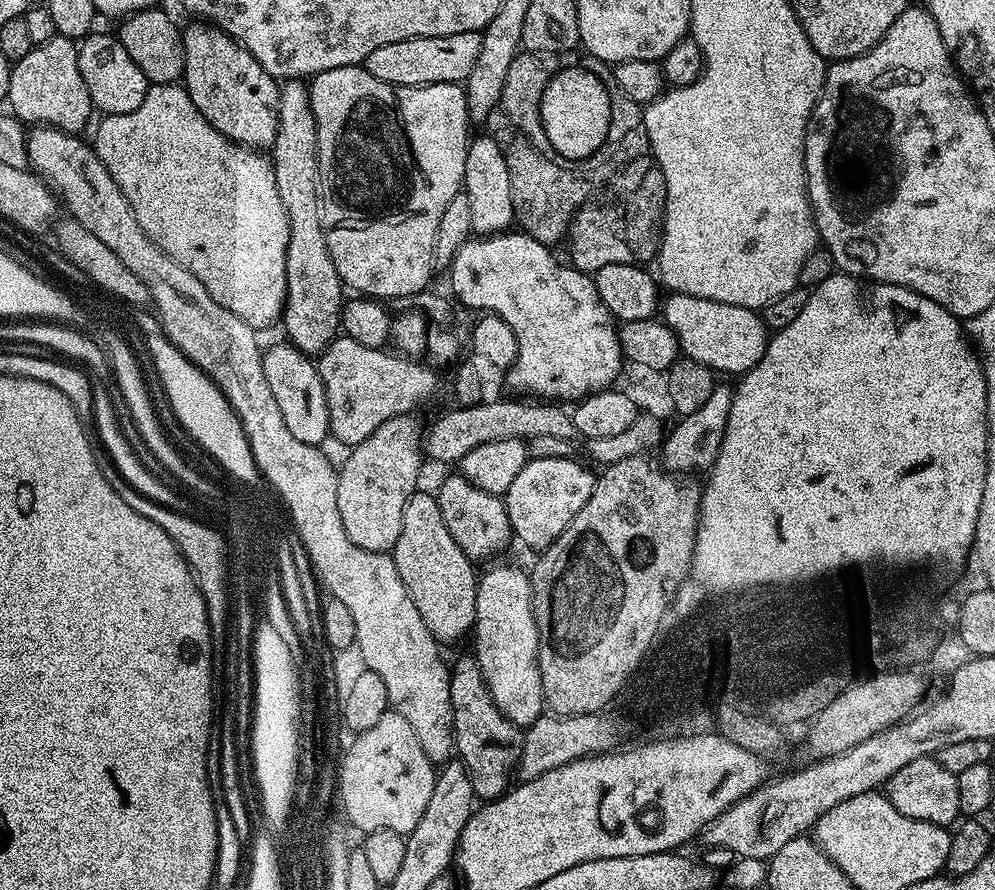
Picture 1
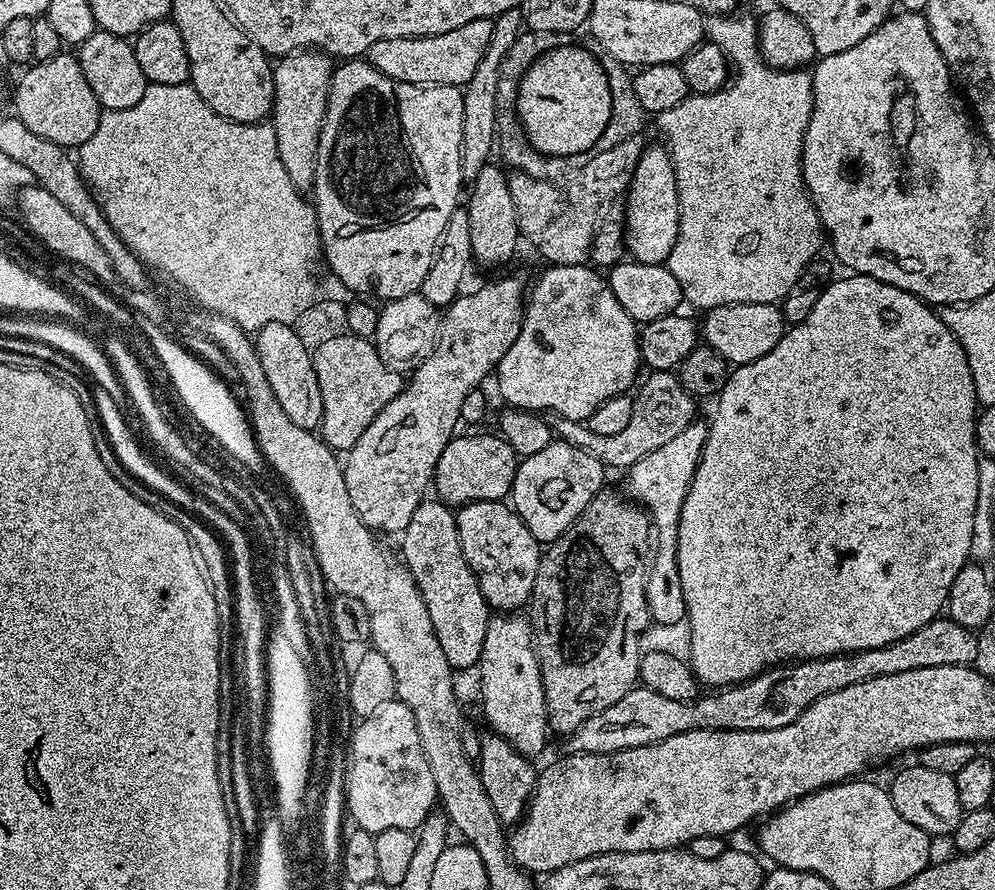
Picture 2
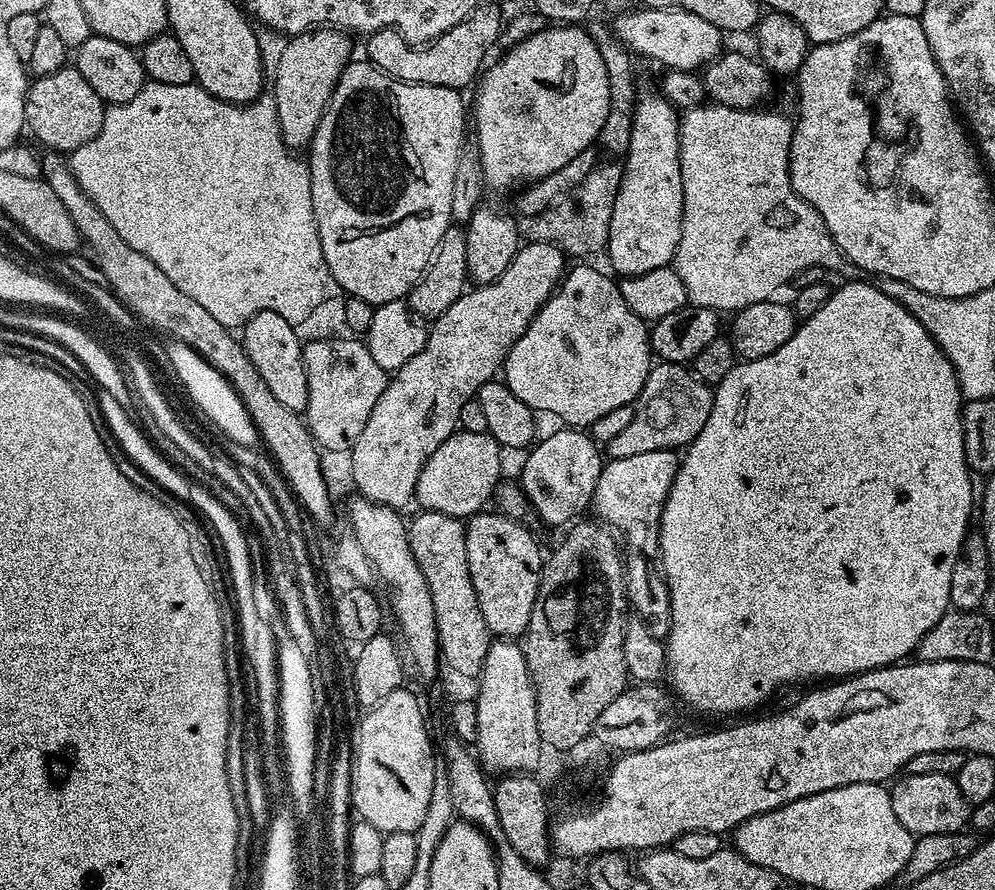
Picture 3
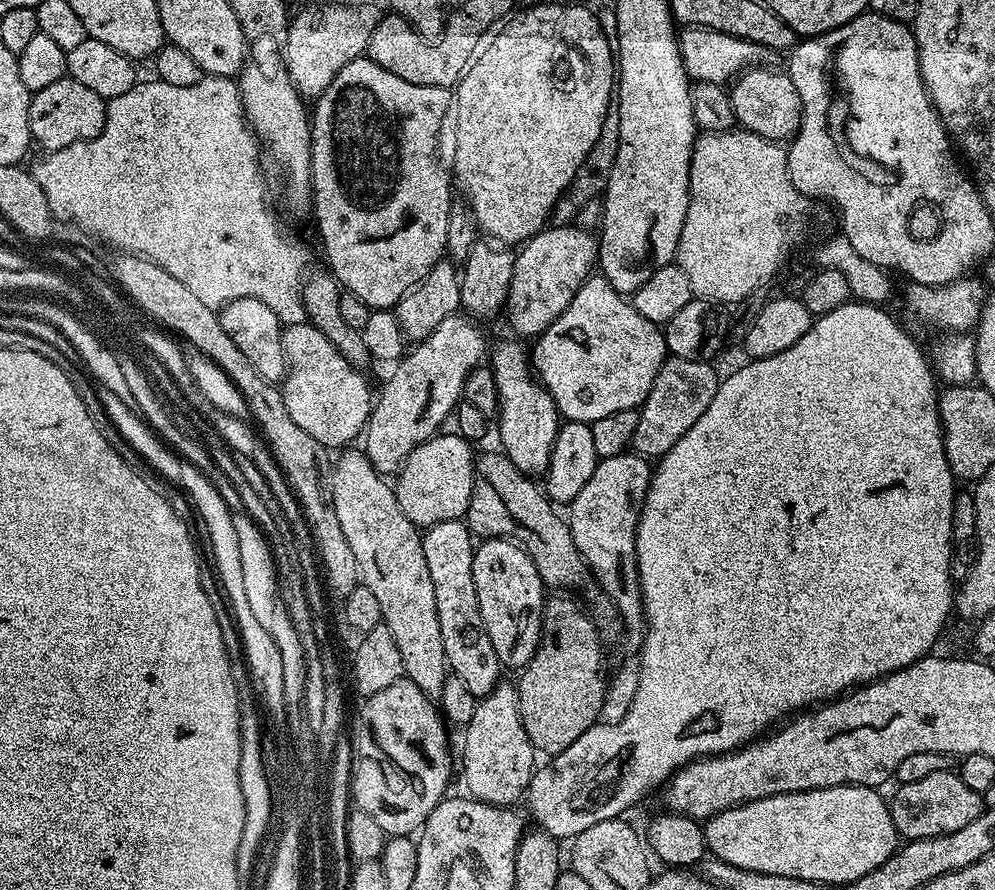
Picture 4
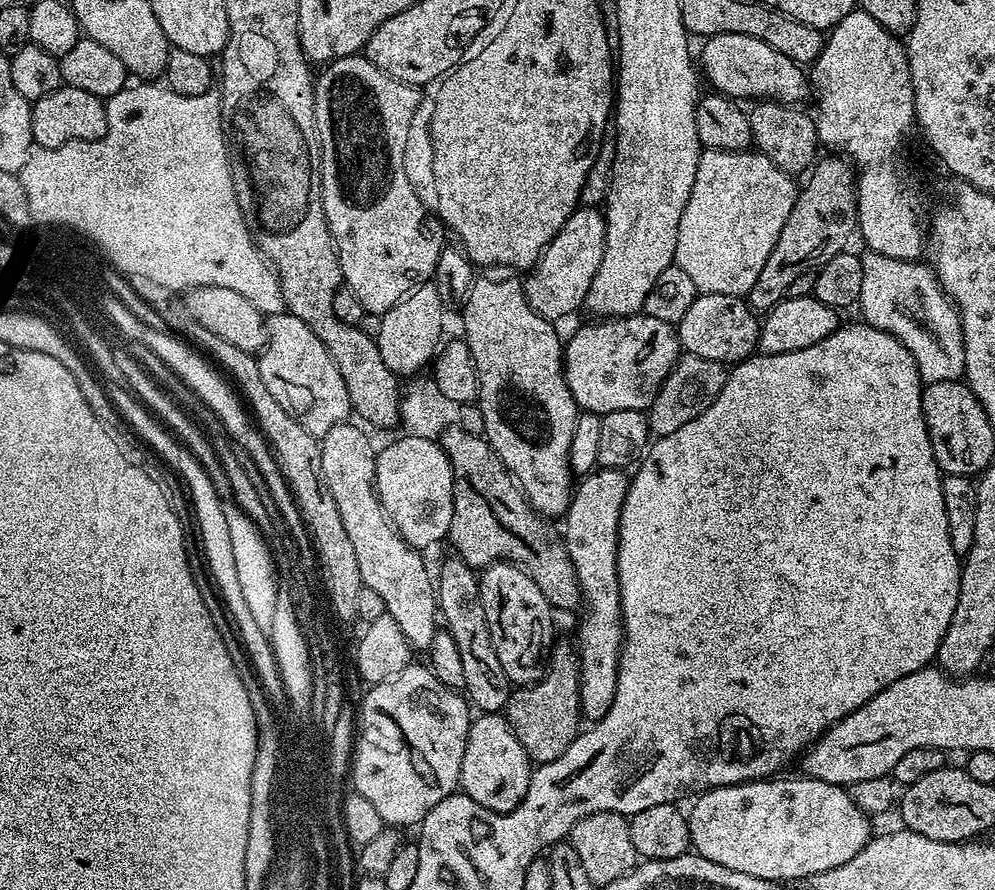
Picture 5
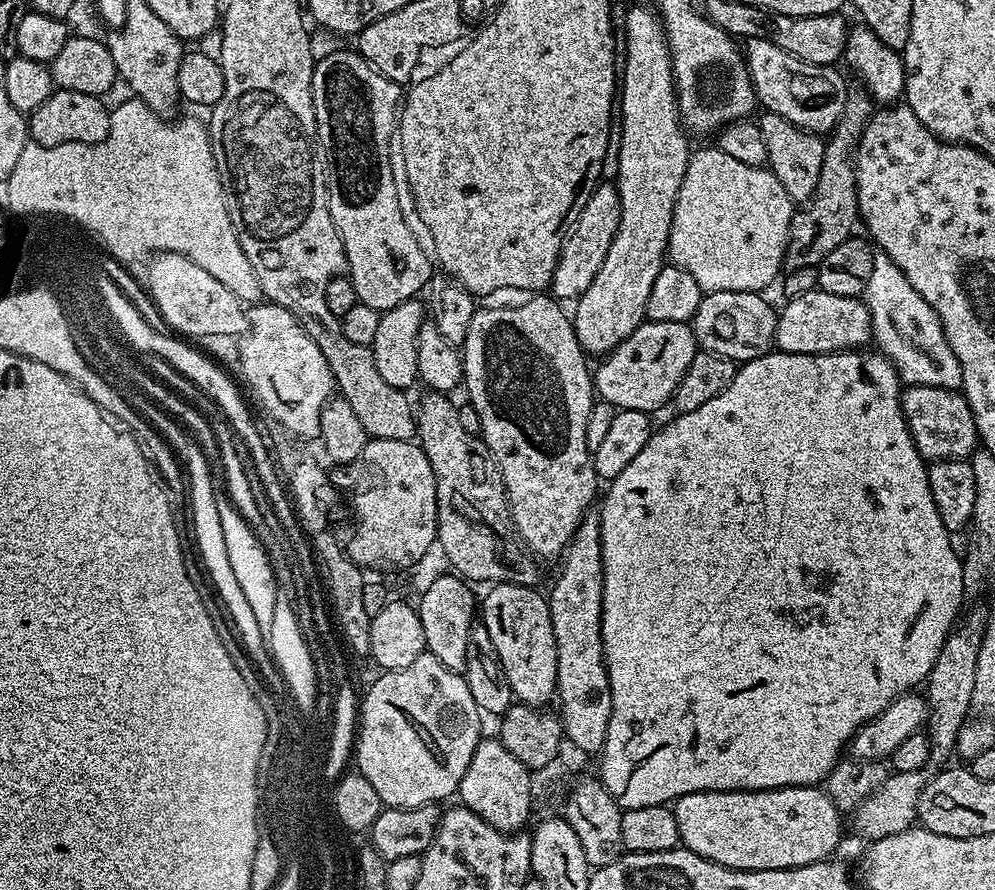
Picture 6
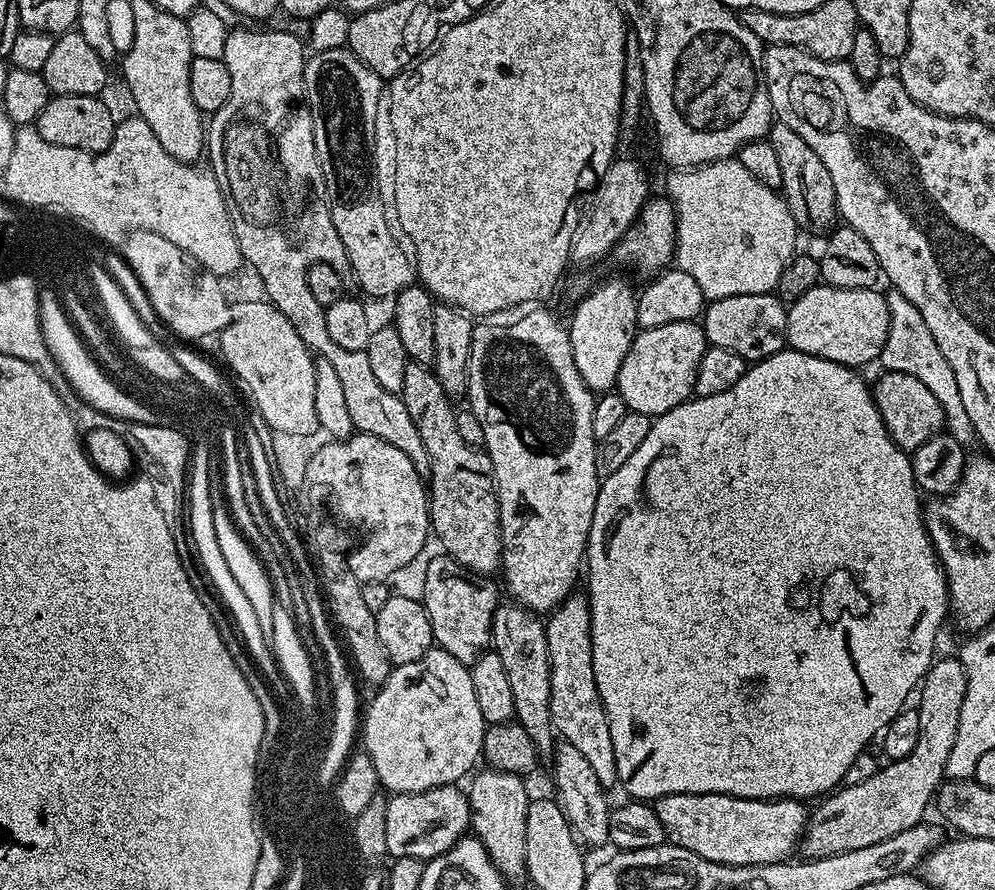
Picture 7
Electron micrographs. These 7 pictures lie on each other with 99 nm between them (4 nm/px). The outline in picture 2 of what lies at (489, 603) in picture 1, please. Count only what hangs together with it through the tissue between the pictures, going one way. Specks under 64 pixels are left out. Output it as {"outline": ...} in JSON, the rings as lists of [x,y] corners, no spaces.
{"outline":[[[496,614],[489,619],[486,630],[486,642],[482,642],[482,654],[478,665],[480,672],[480,704],[484,707],[484,716],[495,735],[501,736],[518,754],[527,758],[536,758],[544,748],[544,739],[550,736],[548,712],[544,708],[544,687],[540,677],[540,663],[532,642],[532,629],[529,621],[520,614]]]}

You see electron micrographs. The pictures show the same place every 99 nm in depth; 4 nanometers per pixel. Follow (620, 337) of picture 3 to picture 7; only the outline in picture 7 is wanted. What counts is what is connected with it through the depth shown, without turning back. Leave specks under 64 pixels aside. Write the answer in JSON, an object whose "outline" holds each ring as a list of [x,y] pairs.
{"outline":[[[696,320],[670,322],[670,326],[654,326],[637,331],[634,342],[622,362],[622,370],[618,370],[615,391],[620,393],[630,412],[646,414],[653,418],[666,414],[666,410],[674,410],[674,406],[693,395],[698,366],[702,362],[702,354],[709,346],[704,329]]]}

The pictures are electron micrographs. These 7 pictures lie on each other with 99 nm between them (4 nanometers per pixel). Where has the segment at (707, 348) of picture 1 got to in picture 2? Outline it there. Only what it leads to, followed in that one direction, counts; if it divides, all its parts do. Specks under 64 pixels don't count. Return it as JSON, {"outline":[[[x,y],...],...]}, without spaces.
{"outline":[[[723,304],[717,308],[709,308],[703,313],[702,340],[705,345],[717,352],[729,365],[749,364],[762,354],[770,354],[774,346],[784,336],[786,321],[784,313],[776,304]]]}

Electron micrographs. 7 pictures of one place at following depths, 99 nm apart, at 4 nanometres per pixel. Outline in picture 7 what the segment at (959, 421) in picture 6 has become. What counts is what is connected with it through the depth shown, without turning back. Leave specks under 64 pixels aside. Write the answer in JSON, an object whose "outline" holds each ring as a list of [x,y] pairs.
{"outline":[[[881,371],[876,384],[872,388],[872,397],[876,400],[878,410],[882,414],[882,422],[890,434],[890,438],[906,453],[914,453],[922,442],[941,435],[945,431],[945,420],[942,406],[930,392],[925,383],[911,374]]]}

